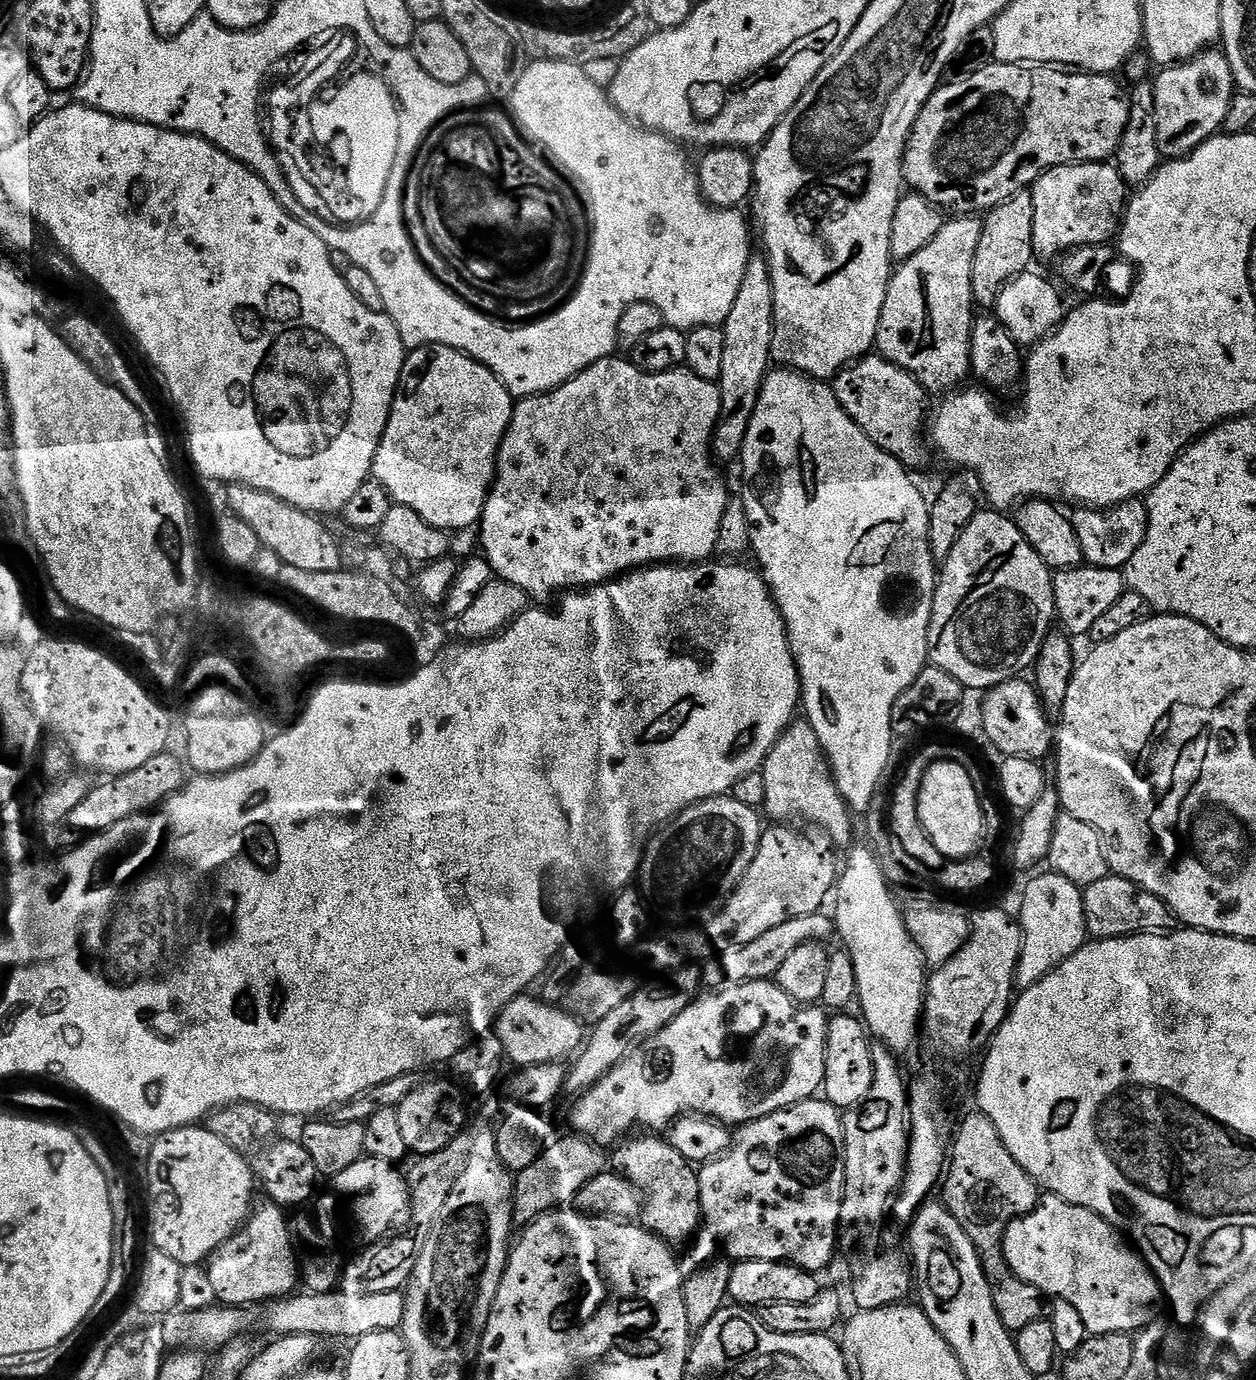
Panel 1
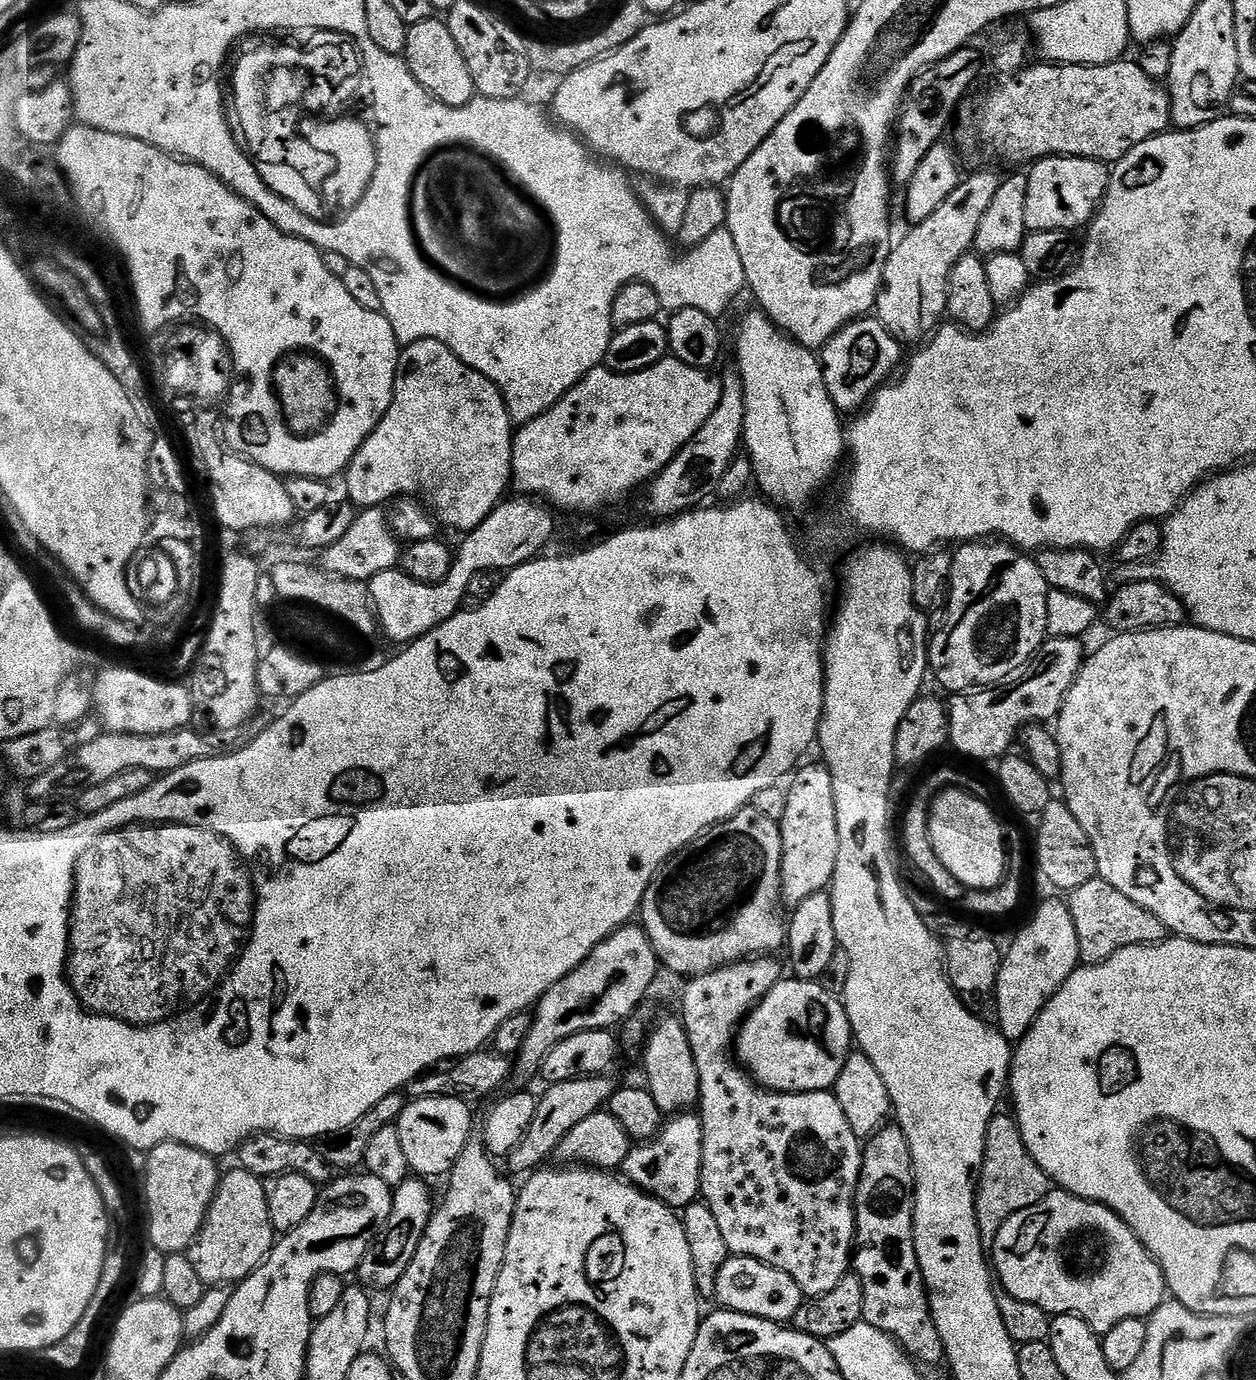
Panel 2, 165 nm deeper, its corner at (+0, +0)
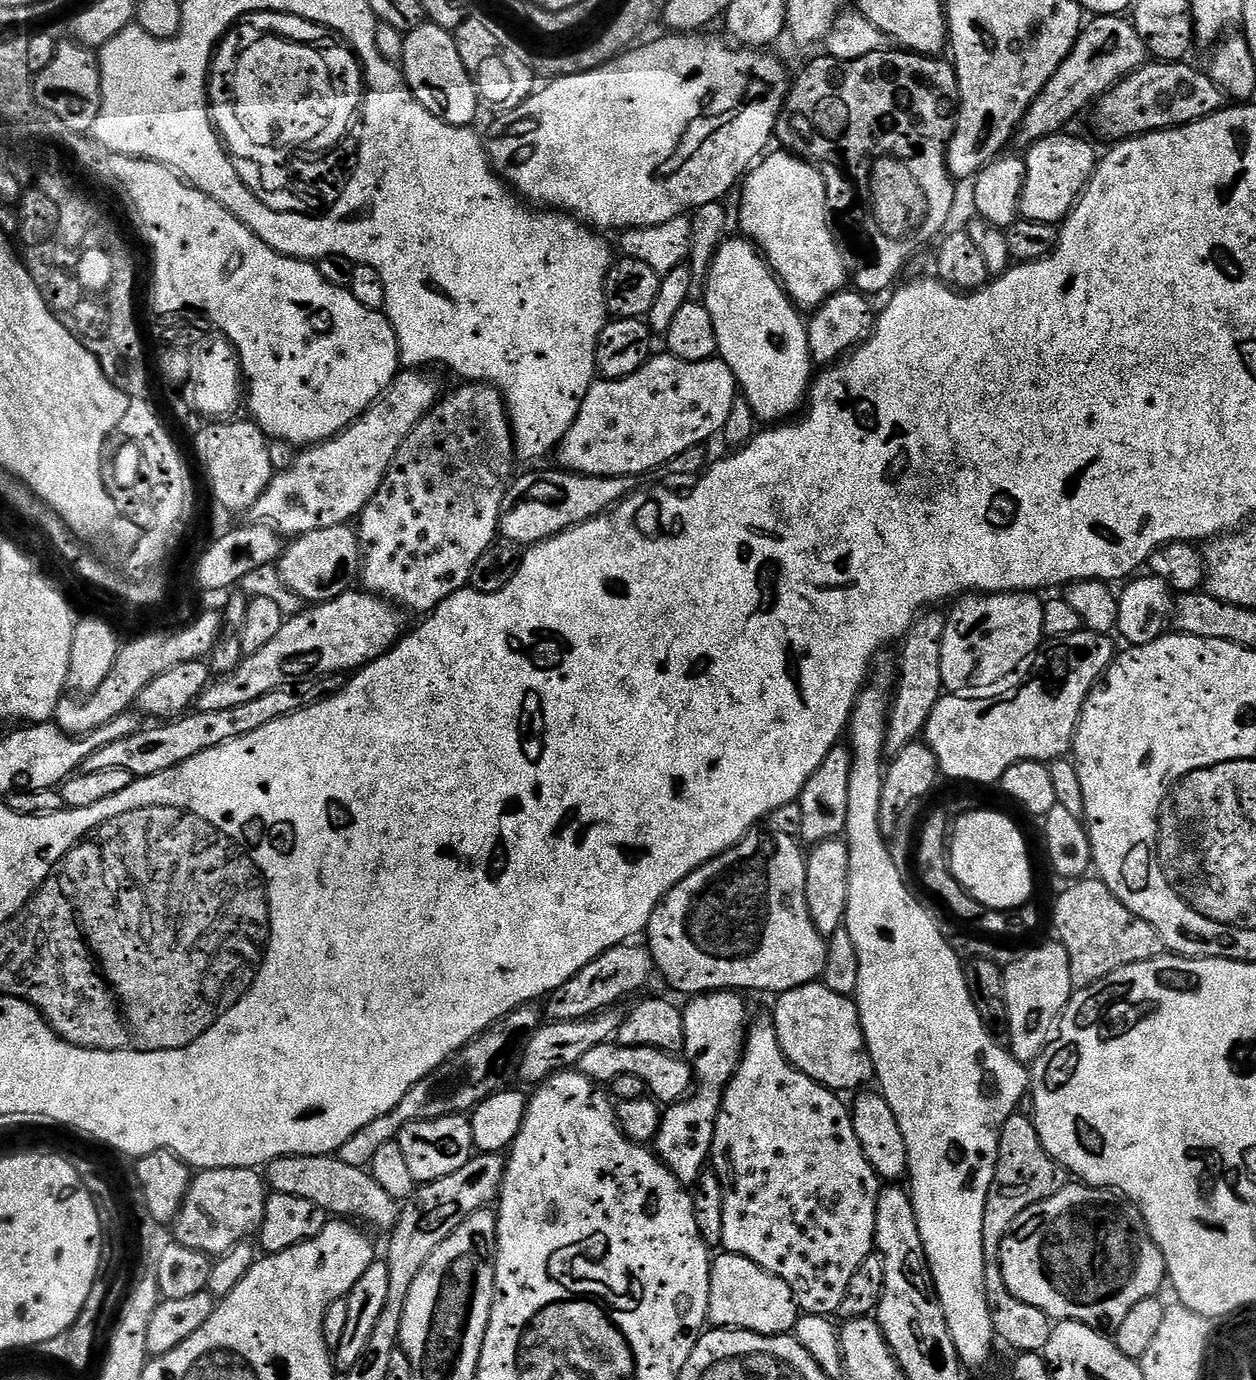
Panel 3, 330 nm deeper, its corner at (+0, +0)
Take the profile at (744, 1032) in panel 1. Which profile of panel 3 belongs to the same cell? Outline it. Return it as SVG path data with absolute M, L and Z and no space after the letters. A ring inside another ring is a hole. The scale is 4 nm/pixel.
M817 982L789 992L781 992L777 1000L780 1001L776 1004L774 1023L778 1042L788 1061L799 1072L804 1072L810 1078L814 1078L814 1082L818 1082L824 1088L832 1089L837 1094L852 1091L855 1093L867 1085L864 1084L867 1080L873 1079L872 1059L864 1041L864 1031L860 1025L860 1011L856 1009L855 999L834 994L834 990L830 990L822 982Z

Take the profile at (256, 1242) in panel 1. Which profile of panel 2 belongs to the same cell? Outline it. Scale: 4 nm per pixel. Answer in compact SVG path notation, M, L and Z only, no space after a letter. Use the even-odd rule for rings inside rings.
M233 1168L233 1172L225 1171L221 1175L216 1199L204 1219L204 1228L186 1253L190 1266L198 1270L198 1278L202 1278L205 1286L239 1284L264 1265L264 1259L271 1254L278 1239L277 1230L270 1222L270 1206L266 1206L264 1181L245 1168Z

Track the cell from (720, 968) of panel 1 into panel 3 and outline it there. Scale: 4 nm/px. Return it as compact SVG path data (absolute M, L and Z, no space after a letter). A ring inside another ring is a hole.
M768 1022L768 1024L753 1023L748 1030L748 1039L744 1042L744 1055L740 1057L740 1064L736 1067L736 1075L732 1077L727 1088L724 1089L724 1101L720 1103L721 1112L716 1119L714 1126L714 1142L712 1143L712 1154L710 1157L711 1171L716 1173L720 1179L722 1186L722 1248L724 1252L732 1252L735 1256L742 1258L750 1258L750 1262L754 1262L758 1266L762 1266L762 1270L766 1270L770 1274L774 1274L778 1278L782 1278L782 1282L786 1282L786 1286L790 1286L790 1290L796 1299L796 1305L800 1307L801 1313L810 1316L827 1316L829 1318L835 1317L842 1306L842 1298L846 1298L846 1290L850 1290L850 1282L854 1279L854 1274L858 1274L858 1270L866 1262L868 1256L873 1255L876 1246L876 1211L878 1210L878 1198L880 1197L880 1190L882 1181L876 1175L875 1170L870 1166L870 1162L866 1162L866 1154L862 1154L862 1146L858 1142L858 1134L854 1134L854 1126L852 1125L852 1114L849 1105L843 1104L841 1097L833 1092L830 1088L824 1088L818 1082L814 1082L814 1078L810 1078L804 1072L799 1072L792 1063L786 1058L786 1054L782 1050L782 1046L778 1042L778 1034L776 1033L775 1023Z

